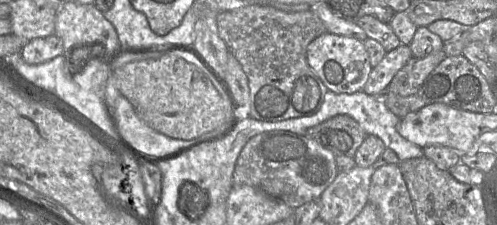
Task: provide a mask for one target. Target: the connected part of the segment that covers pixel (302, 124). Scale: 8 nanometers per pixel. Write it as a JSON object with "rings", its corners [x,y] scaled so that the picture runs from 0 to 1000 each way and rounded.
{"rings":[[[660,400],[652,427],[646,476],[630,511],[545,542],[543,560],[567,560],[565,569],[586,573],[584,587],[614,604],[614,582],[620,569],[636,560],[676,511],[700,511],[710,524],[740,600],[755,600],[763,609],[777,653],[795,671],[805,716],[853,693],[851,658],[821,627],[803,596],[799,582],[799,556],[803,551],[807,524],[781,484],[771,431],[740,422],[728,400],[706,418],[674,413]]]}

